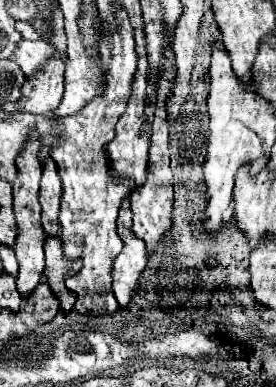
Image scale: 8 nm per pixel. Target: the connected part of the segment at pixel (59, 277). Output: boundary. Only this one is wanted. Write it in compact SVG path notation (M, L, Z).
M46 236L44 252L46 252L44 276L48 280L48 286L58 296L60 310L70 312L74 308L76 296L66 288L64 282L66 282L66 276L74 276L74 272L78 272L78 260L66 260L62 252L62 240L58 240L56 236Z

